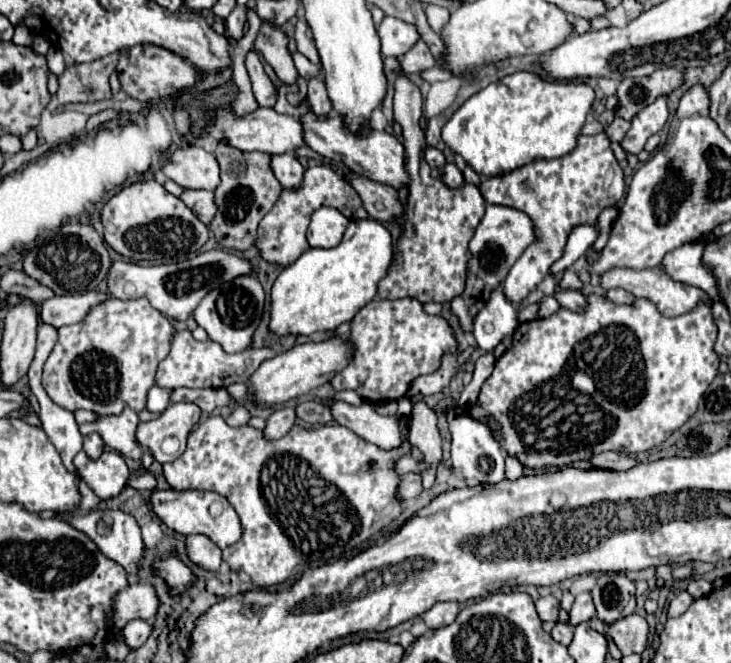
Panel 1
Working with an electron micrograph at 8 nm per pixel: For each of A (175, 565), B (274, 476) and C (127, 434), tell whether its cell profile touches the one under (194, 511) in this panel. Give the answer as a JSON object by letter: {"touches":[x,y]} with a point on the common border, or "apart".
{"A":"apart","B":{"touches":[228,503]},"C":"apart"}

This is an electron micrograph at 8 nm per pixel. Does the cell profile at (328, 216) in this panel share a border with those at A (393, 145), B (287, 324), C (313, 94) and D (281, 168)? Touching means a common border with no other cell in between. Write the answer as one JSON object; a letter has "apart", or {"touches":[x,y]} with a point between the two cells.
{"A":"apart","B":{"touches":[337,245]},"C":"apart","D":"apart"}

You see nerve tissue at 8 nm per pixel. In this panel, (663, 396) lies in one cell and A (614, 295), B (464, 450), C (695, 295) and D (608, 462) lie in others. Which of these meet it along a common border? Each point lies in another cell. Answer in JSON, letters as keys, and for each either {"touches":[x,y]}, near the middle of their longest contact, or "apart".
{"A":{"touches":[617,303]},"B":{"touches":[474,417]},"C":{"touches":[675,315]},"D":{"touches":[614,451]}}

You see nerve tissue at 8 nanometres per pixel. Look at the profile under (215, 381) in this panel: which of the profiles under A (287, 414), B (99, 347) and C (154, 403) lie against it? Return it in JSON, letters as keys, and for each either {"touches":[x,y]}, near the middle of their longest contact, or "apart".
{"A":"apart","B":{"touches":[166,356]},"C":{"touches":[161,387]}}

